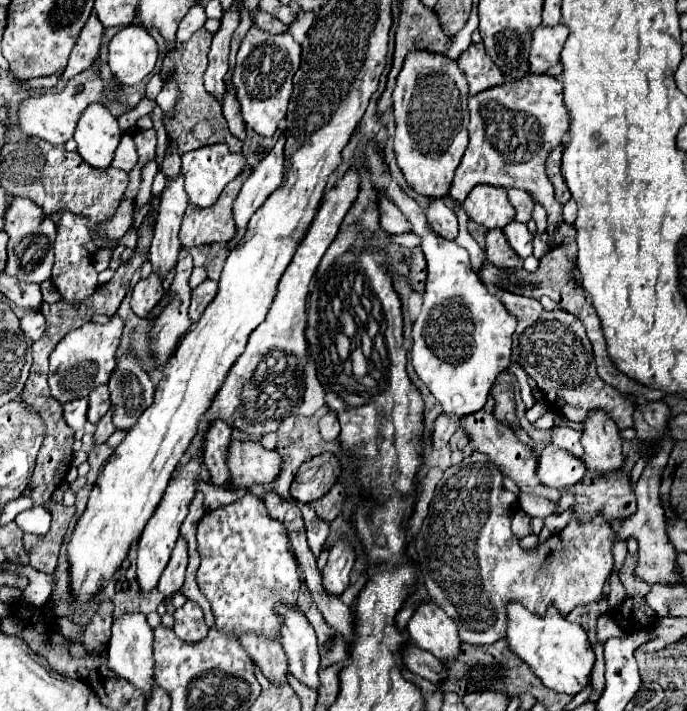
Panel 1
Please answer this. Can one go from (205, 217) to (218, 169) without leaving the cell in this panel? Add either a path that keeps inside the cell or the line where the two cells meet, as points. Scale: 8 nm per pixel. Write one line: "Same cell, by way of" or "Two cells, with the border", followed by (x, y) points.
Two cells, with the border (190, 205), (194, 204), (199, 208), (213, 206), (223, 193), (225, 186), (235, 180), (235, 178), (238, 178), (239, 174), (242, 174), (248, 168)

